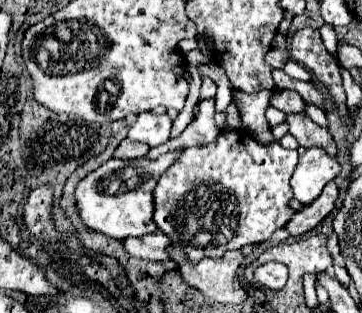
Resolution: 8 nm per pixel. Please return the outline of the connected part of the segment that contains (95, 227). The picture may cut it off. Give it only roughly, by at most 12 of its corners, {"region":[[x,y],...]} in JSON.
{"region":[[109,159],[79,181],[75,205],[91,231],[149,235],[161,159]]}

